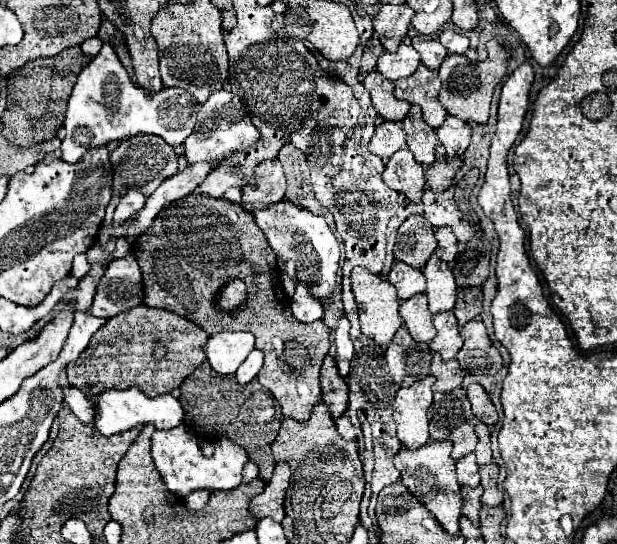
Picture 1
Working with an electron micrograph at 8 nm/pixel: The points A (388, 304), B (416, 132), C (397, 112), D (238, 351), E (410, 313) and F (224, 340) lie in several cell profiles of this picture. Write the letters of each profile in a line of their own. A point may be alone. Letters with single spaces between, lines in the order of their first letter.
A
B
C
D F
E

